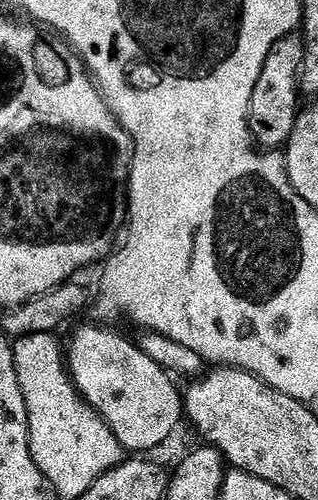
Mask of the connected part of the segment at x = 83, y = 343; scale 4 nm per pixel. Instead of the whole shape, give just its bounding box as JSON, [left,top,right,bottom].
[68,328,184,454]

